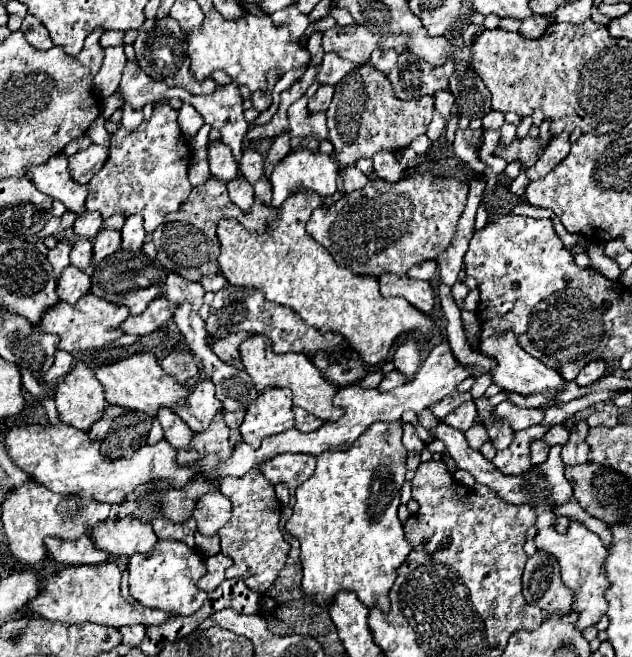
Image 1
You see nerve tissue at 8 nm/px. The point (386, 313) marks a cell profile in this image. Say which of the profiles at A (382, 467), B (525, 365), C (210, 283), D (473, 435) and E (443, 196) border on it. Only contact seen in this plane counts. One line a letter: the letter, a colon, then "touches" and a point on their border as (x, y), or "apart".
A: apart
B: apart
C: touches (224, 276)
D: apart
E: touches (329, 251)

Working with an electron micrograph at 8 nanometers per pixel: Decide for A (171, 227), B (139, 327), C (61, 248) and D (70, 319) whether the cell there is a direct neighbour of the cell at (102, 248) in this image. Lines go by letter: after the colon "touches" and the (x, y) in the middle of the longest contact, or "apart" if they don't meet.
A: apart
B: apart
C: apart
D: apart

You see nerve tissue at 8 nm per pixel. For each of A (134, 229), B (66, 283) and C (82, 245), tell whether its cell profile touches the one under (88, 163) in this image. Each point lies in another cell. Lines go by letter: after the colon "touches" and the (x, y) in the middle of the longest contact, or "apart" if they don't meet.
A: apart
B: apart
C: apart

